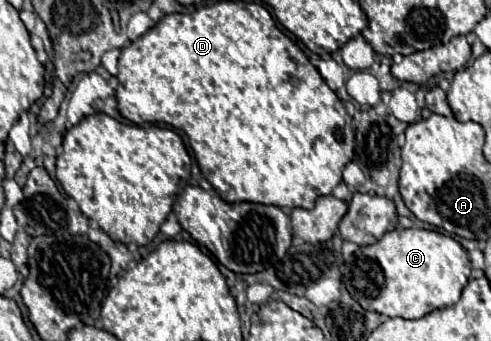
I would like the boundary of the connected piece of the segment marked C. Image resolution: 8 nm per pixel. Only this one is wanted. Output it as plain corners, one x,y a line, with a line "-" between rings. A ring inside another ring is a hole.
396,228
376,244
356,250
346,268
344,284
364,310
416,320
432,310
454,306
470,280
470,270
470,258
454,238
434,230

